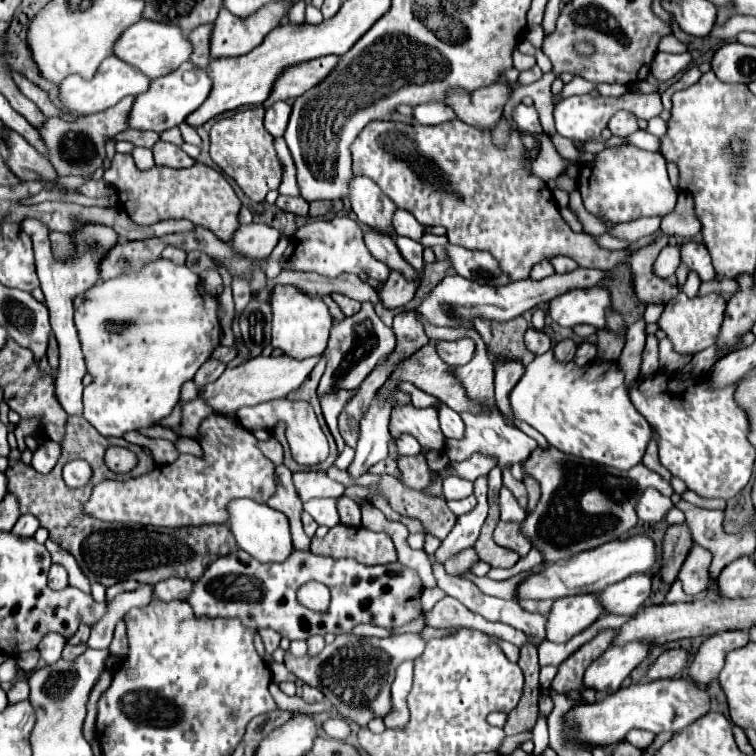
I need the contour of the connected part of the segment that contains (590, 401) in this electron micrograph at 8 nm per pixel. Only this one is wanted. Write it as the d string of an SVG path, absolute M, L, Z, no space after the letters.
M545 352L537 356L527 368L523 378L513 388L513 400L511 408L515 416L529 426L533 426L537 432L541 432L547 442L555 448L559 448L565 454L573 454L585 460L593 460L597 464L613 466L617 470L629 470L637 466L645 454L645 448L651 440L651 428L643 420L643 416L635 410L627 396L625 378L623 372L617 372L615 364L603 364L603 362L589 362L585 366L575 366L573 362L561 364L553 358L553 352Z

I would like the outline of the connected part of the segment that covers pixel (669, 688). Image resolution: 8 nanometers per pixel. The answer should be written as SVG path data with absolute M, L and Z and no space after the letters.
M669 678L669 680L653 680L639 682L619 688L613 694L607 694L603 700L593 704L581 704L567 714L567 724L579 728L579 740L589 746L611 746L627 736L629 730L649 730L653 734L659 732L681 732L693 720L699 720L711 710L711 698L705 690L695 686L685 678Z

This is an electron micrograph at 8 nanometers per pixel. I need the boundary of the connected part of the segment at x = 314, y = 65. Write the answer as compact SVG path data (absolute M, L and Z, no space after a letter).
M323 56L319 60L309 60L297 66L287 68L281 78L273 86L273 94L267 98L265 106L273 104L275 100L293 100L301 94L305 94L309 88L315 88L337 68L339 56Z

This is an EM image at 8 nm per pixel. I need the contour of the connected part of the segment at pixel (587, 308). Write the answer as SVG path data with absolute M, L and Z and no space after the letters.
M587 288L565 292L549 302L549 316L555 324L573 328L577 324L591 324L595 328L605 326L605 312L611 306L611 294L607 288Z

